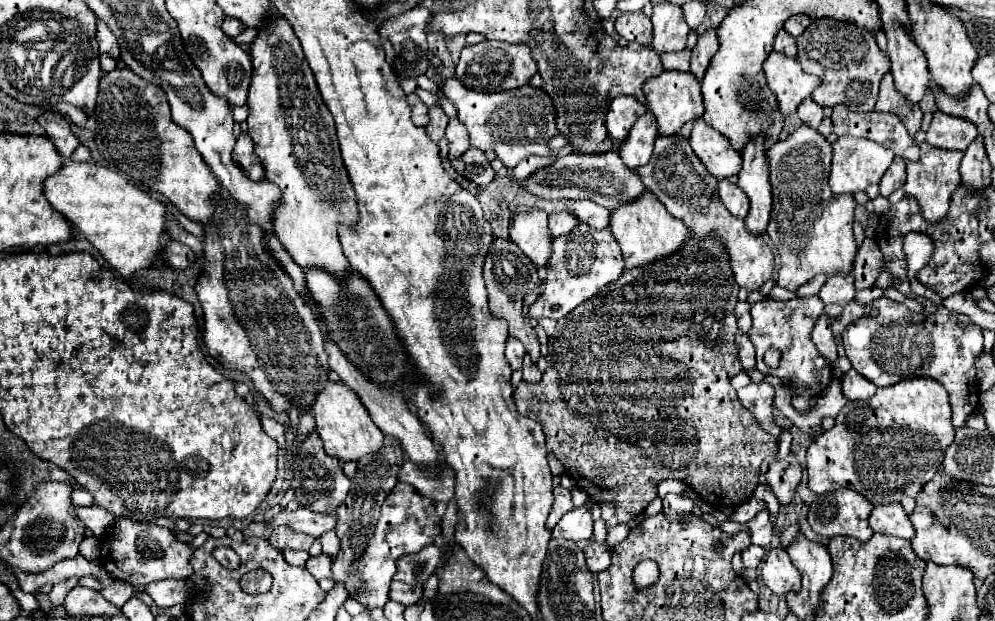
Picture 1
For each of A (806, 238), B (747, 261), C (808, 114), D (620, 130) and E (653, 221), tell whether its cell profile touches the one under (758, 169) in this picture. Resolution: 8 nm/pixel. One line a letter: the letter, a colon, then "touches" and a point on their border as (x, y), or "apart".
A: touches (770, 190)
B: touches (749, 232)
C: apart
D: apart
E: apart

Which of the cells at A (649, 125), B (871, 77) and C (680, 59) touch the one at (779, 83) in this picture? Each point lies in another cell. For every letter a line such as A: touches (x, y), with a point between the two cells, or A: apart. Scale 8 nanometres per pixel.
A: apart
B: touches (810, 74)
C: apart

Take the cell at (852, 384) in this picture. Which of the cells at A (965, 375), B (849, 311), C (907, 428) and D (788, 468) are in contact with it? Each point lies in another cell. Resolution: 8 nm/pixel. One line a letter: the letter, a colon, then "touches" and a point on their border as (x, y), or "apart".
A: touches (865, 377)
B: apart
C: touches (865, 398)
D: apart

